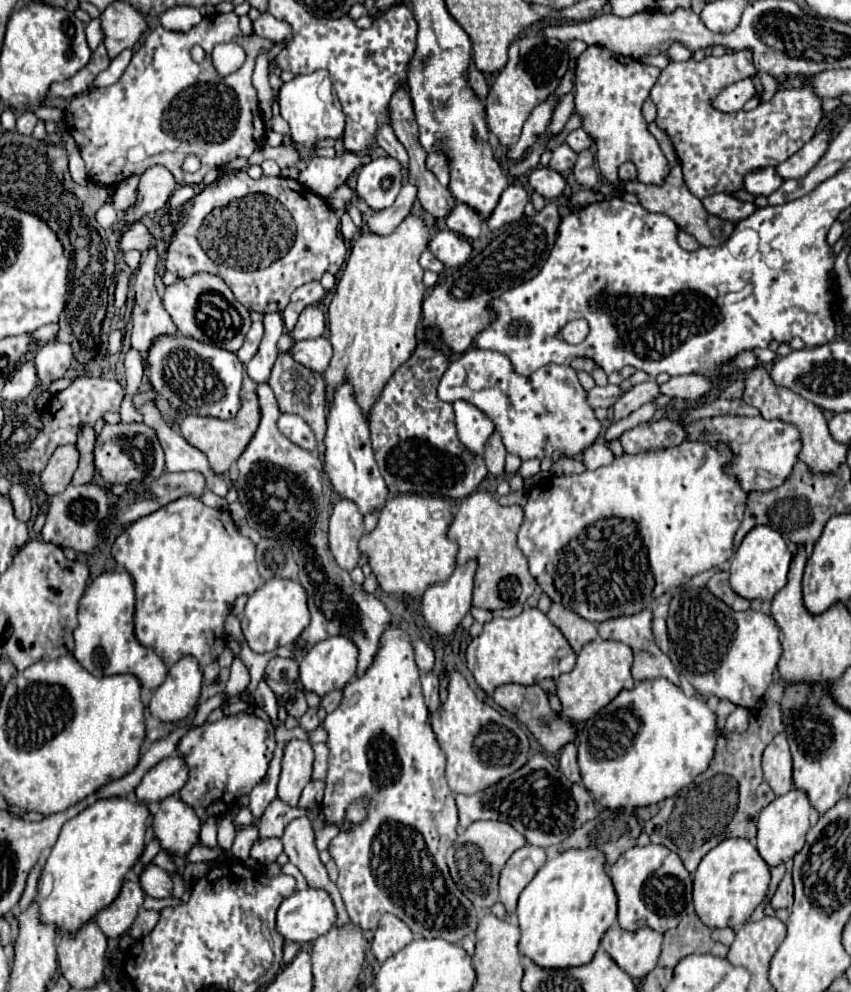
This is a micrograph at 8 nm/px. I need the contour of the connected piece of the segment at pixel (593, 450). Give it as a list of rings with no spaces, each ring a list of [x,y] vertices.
[[[595,442],[593,446],[589,446],[583,452],[583,464],[587,466],[587,470],[597,470],[601,466],[609,466],[613,460],[615,460],[613,452],[603,442]]]

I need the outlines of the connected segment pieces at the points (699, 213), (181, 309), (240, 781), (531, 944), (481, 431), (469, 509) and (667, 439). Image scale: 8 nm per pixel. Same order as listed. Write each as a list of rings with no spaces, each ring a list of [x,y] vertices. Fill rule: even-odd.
[[[675,166],[661,186],[649,186],[649,184],[643,184],[643,182],[637,182],[637,180],[635,182],[625,182],[623,186],[625,186],[627,192],[631,192],[631,194],[635,194],[639,198],[639,204],[645,210],[667,214],[671,220],[675,220],[675,224],[681,230],[685,230],[687,234],[691,234],[693,238],[697,238],[697,242],[701,246],[719,246],[719,242],[725,242],[731,236],[733,228],[735,228],[731,222],[725,222],[721,218],[715,218],[715,216],[711,216],[711,214],[707,214],[703,210],[701,200],[695,198],[687,190],[687,186],[683,182],[683,176],[681,176],[681,166]]]
[[[195,274],[183,278],[179,284],[167,286],[163,306],[175,322],[179,334],[205,344],[219,346],[229,352],[237,352],[243,346],[245,334],[251,328],[249,310],[243,304],[239,304],[227,288],[227,284],[221,278],[215,278],[213,274]]]
[[[245,710],[217,722],[189,728],[177,744],[177,754],[189,766],[189,780],[179,792],[181,800],[197,812],[201,824],[221,814],[221,810],[229,810],[225,798],[235,796],[227,794],[249,794],[265,778],[275,748],[273,724],[265,712],[259,714],[257,710]]]
[[[595,848],[587,850],[565,850],[555,858],[549,858],[535,878],[525,886],[517,904],[517,918],[521,928],[519,952],[535,962],[543,970],[553,968],[575,968],[585,966],[595,956],[599,942],[607,928],[617,922],[617,896],[611,880],[603,868],[603,852]]]
[[[457,400],[453,408],[461,444],[465,444],[473,454],[483,456],[485,444],[493,434],[493,422],[479,408],[471,406],[465,400]]]
[[[489,492],[469,494],[459,506],[447,536],[459,544],[457,566],[463,566],[471,558],[477,560],[473,606],[485,610],[511,608],[515,604],[525,604],[525,600],[535,592],[537,582],[527,570],[527,560],[517,548],[517,530],[523,522],[523,510],[519,506],[499,506]]]
[[[659,420],[659,422],[647,422],[639,424],[637,428],[625,432],[621,438],[625,454],[641,454],[641,452],[657,452],[663,448],[679,446],[685,442],[683,428],[671,420]],[[677,432],[677,440],[675,440]]]

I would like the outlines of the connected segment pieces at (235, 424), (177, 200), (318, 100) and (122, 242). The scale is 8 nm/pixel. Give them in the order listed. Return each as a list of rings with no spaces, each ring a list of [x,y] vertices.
[[[245,378],[243,382],[243,406],[239,414],[227,422],[217,420],[217,418],[203,418],[203,416],[185,416],[181,420],[181,434],[191,442],[191,446],[199,448],[201,452],[207,454],[209,466],[215,474],[225,474],[233,462],[243,454],[243,450],[249,446],[251,438],[255,436],[257,428],[261,422],[261,410],[259,410],[259,396],[257,396],[257,386]]]
[[[184,185],[181,186],[181,188],[177,188],[177,190],[175,190],[175,194],[173,194],[173,198],[171,198],[171,210],[181,208],[185,202],[189,202],[189,200],[194,196],[194,189],[191,188],[190,185]]]
[[[315,70],[313,74],[299,74],[293,80],[285,82],[279,92],[279,108],[281,108],[281,116],[289,124],[291,142],[297,146],[313,148],[319,140],[325,138],[337,140],[343,136],[345,118],[341,112],[339,98],[333,92],[333,84],[329,80],[327,70]]]
[[[133,222],[133,224],[129,224],[123,232],[121,232],[121,236],[119,236],[119,240],[117,240],[117,248],[119,250],[147,250],[151,246],[151,232],[147,230],[147,226],[143,224],[143,222]]]

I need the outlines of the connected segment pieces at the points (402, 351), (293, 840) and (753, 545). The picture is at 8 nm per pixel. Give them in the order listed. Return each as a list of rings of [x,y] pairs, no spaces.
[[[407,216],[393,234],[389,236],[377,236],[371,232],[363,232],[353,248],[351,256],[345,262],[343,276],[337,282],[337,292],[329,304],[329,340],[333,344],[333,358],[323,374],[325,378],[325,400],[327,408],[333,404],[335,390],[349,382],[355,392],[355,402],[361,408],[365,416],[369,416],[371,406],[379,400],[383,386],[389,382],[389,378],[395,374],[395,370],[411,358],[413,350],[417,348],[417,324],[421,320],[421,304],[425,298],[425,284],[423,284],[423,268],[419,266],[419,254],[427,248],[429,234],[421,218]]]
[[[307,816],[295,818],[291,824],[287,824],[281,840],[283,840],[285,854],[289,856],[291,864],[295,864],[301,870],[307,884],[311,888],[325,890],[331,896],[331,900],[337,908],[337,926],[349,924],[349,916],[345,912],[345,904],[341,900],[341,894],[339,894],[335,882],[329,880],[325,864],[319,860],[319,852],[313,842],[315,834],[311,828],[311,820]]]
[[[757,526],[743,538],[741,546],[735,552],[735,558],[729,568],[731,588],[745,600],[773,600],[773,596],[787,584],[791,558],[793,554],[789,552],[779,532],[771,530],[769,526]]]

